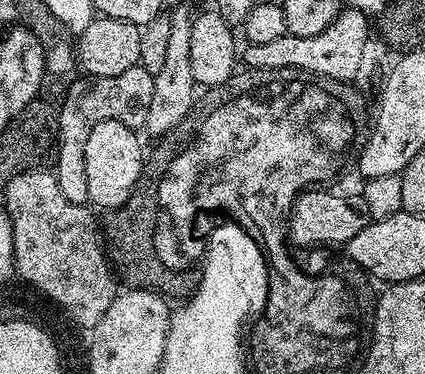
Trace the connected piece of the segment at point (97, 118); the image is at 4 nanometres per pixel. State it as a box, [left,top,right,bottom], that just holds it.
[59,66,154,204]

